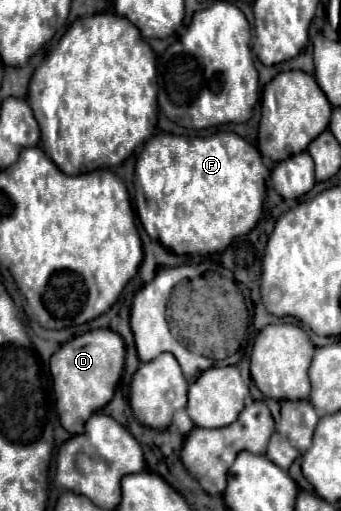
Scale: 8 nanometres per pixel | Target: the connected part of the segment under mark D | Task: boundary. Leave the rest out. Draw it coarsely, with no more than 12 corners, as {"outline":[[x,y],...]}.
{"outline":[[117,332],[61,344],[51,376],[61,426],[83,434],[116,391]]}

